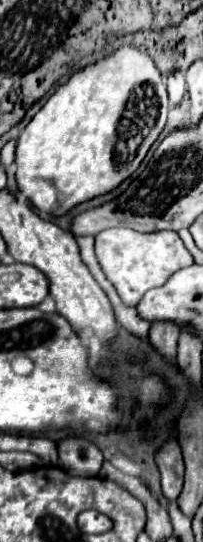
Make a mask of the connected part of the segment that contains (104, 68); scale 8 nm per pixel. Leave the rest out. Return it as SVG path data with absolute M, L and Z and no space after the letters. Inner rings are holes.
M124 44L110 56L104 56L98 62L74 72L66 84L58 86L54 94L48 98L48 102L34 114L34 118L28 122L28 126L22 130L18 138L16 180L18 180L18 190L22 192L22 196L42 212L52 214L60 210L60 214L64 214L66 210L70 210L72 206L80 202L106 194L110 188L116 188L124 178L128 178L140 166L148 148L158 138L158 132L156 134L150 132L132 156L124 156L116 148L120 138L118 124L126 108L126 102L130 94L134 92L134 88L146 82L162 82L160 70L154 66L154 60L146 52L138 50L134 44ZM58 200L64 200L64 204L60 206Z

